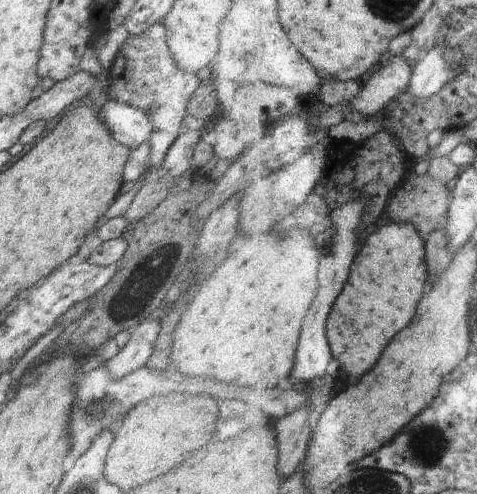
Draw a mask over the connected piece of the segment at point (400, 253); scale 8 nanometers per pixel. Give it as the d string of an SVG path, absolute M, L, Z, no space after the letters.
M391 222L373 233L359 252L353 265L351 283L347 283L335 311L331 313L331 343L335 343L335 357L351 375L369 373L381 359L387 345L409 327L417 315L417 307L427 293L426 239L412 223Z

